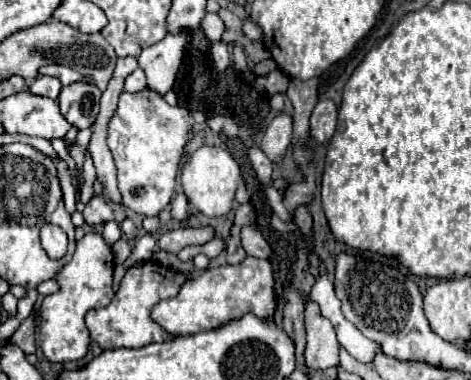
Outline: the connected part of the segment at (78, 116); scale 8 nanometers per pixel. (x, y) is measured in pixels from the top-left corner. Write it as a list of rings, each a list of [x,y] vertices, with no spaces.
[[[73,83],[61,89],[57,103],[67,123],[79,131],[93,127],[99,115],[101,91],[87,83]]]

